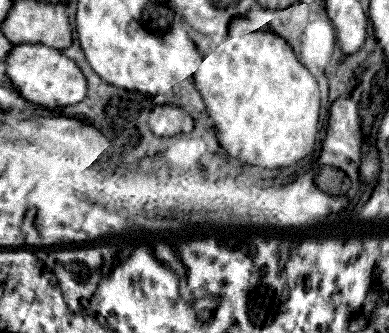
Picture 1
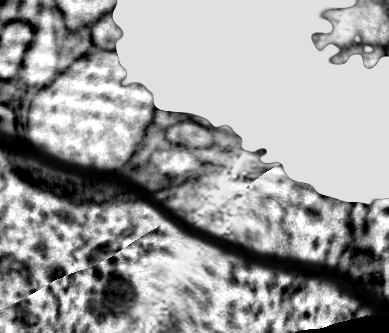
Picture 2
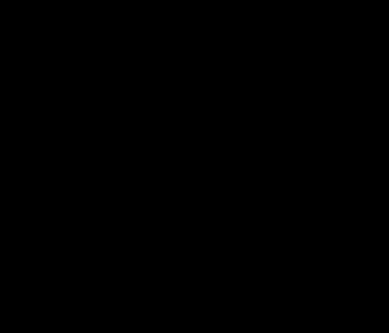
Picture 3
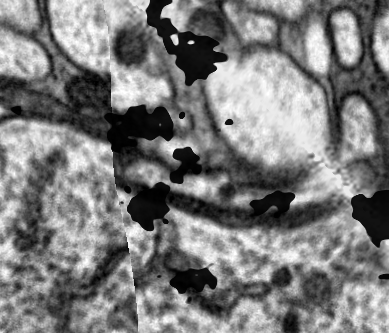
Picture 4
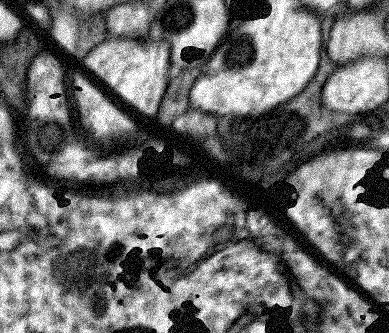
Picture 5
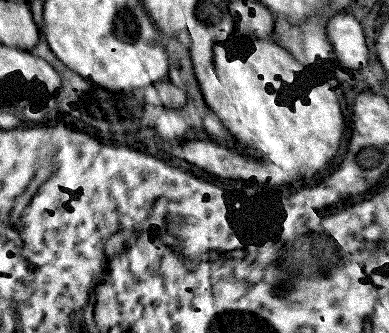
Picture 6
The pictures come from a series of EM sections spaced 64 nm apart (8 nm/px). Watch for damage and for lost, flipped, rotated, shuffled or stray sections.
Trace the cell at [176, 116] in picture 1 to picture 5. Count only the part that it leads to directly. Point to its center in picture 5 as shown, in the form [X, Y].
[194, 123]

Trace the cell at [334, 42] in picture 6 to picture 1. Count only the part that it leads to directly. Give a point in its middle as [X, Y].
[350, 21]

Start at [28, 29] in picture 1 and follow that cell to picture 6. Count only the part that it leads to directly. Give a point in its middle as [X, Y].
[7, 24]

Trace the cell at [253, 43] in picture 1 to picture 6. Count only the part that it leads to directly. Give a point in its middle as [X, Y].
[287, 121]

